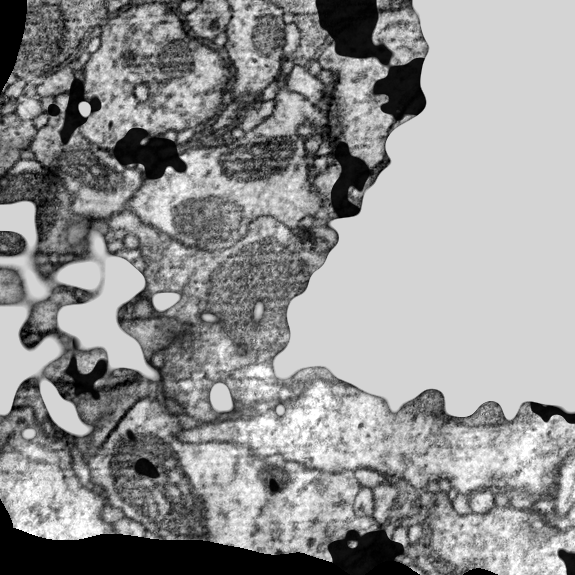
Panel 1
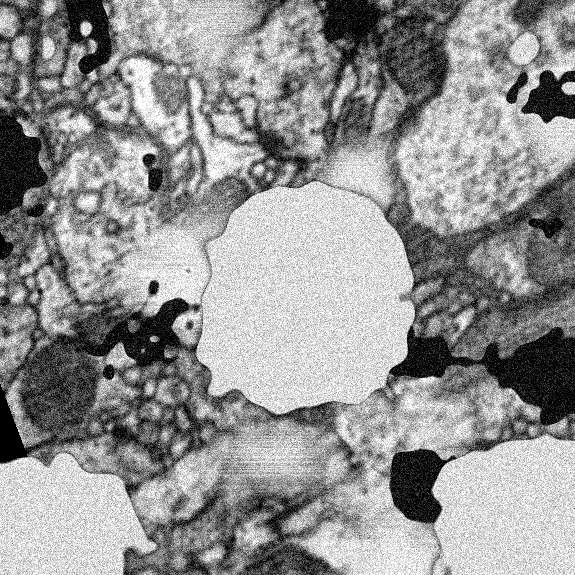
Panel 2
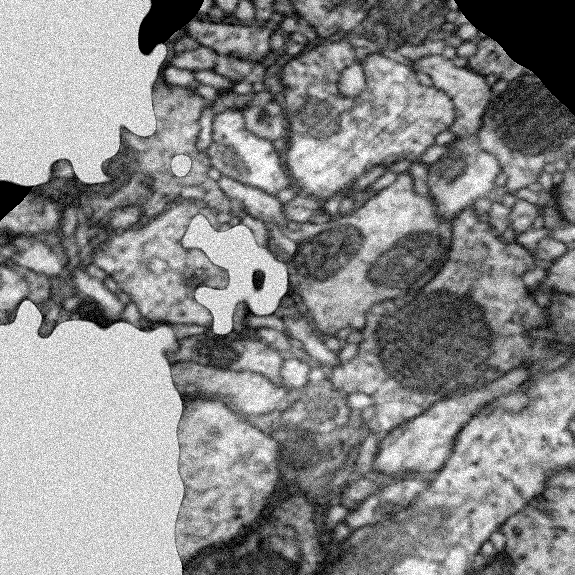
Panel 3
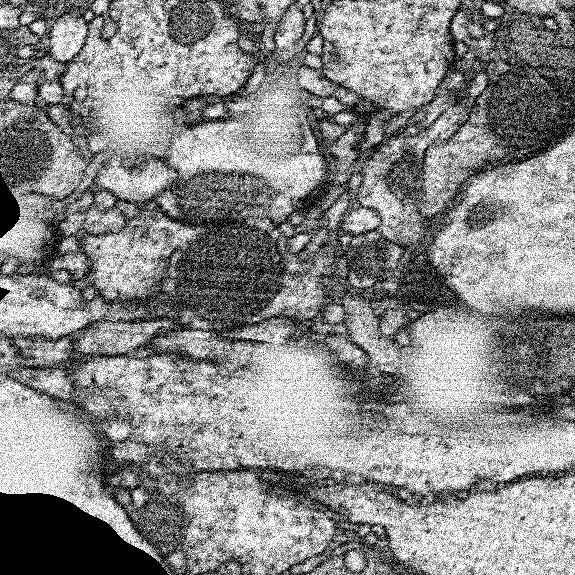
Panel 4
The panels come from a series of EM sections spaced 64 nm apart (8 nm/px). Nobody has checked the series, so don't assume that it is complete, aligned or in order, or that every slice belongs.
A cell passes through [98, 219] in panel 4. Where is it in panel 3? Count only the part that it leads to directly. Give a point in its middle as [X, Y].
[523, 215]

